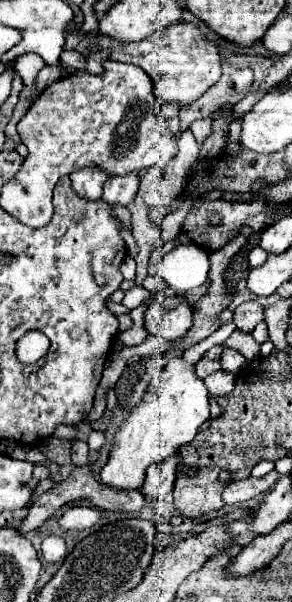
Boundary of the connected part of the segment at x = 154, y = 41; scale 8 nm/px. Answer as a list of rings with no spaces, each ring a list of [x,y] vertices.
[[[180,22],[156,32],[150,38],[144,38],[142,42],[132,42],[132,44],[122,44],[122,42],[116,42],[114,38],[98,36],[98,34],[86,34],[84,38],[92,40],[94,44],[92,50],[112,48],[112,54],[110,54],[112,60],[130,62],[146,70],[154,82],[154,94],[160,102],[176,102],[178,106],[188,106],[194,100],[198,100],[212,84],[216,84],[222,74],[218,48],[212,42],[208,42],[200,34],[198,26],[194,24]]]

